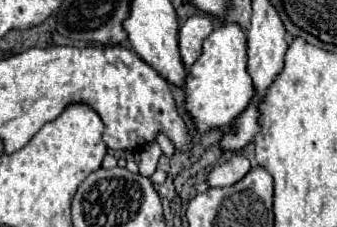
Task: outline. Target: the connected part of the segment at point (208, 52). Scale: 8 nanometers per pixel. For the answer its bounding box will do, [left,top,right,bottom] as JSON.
[184,22,254,132]

